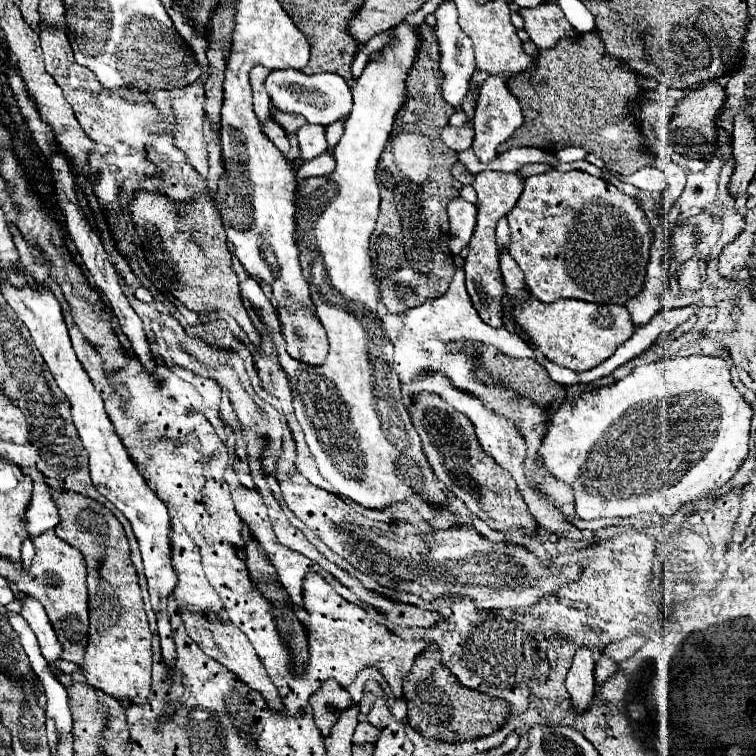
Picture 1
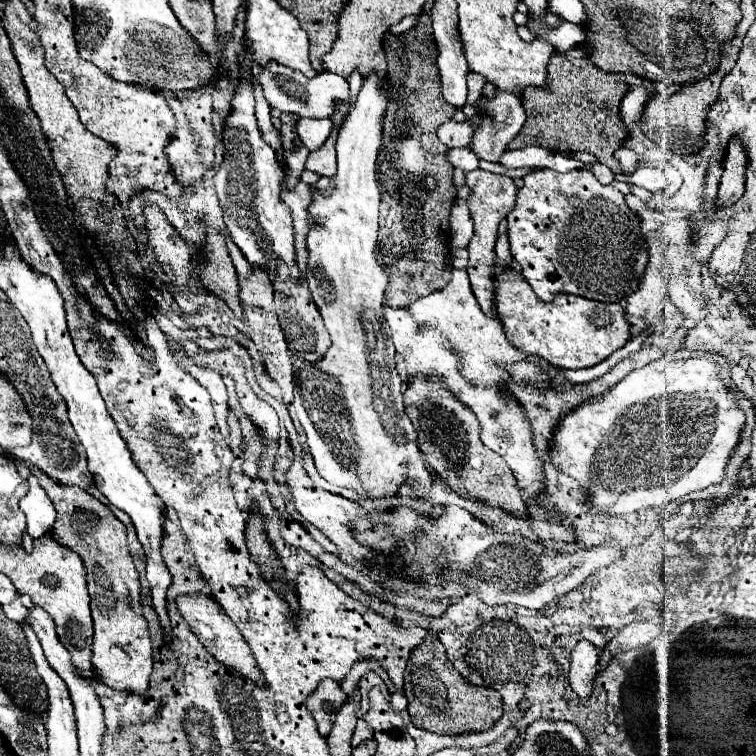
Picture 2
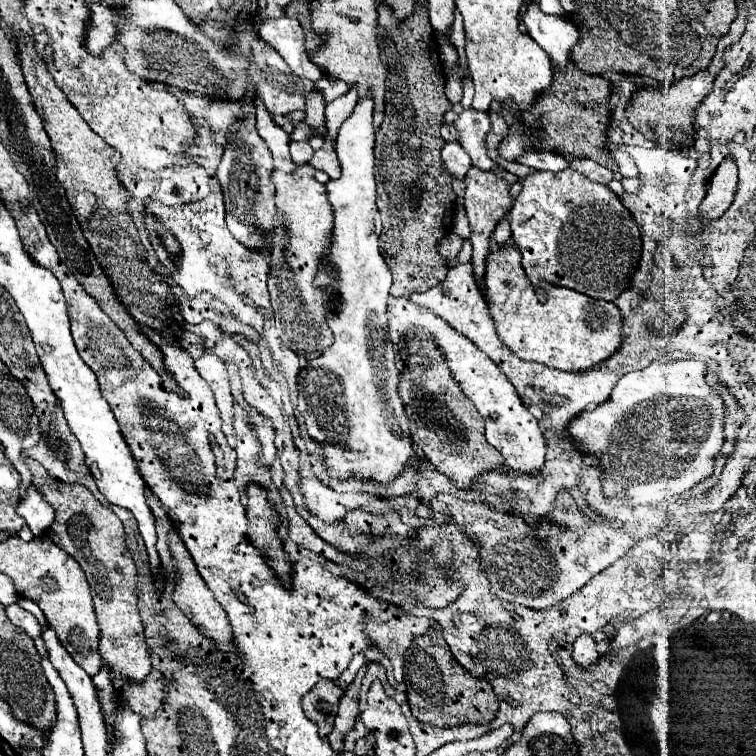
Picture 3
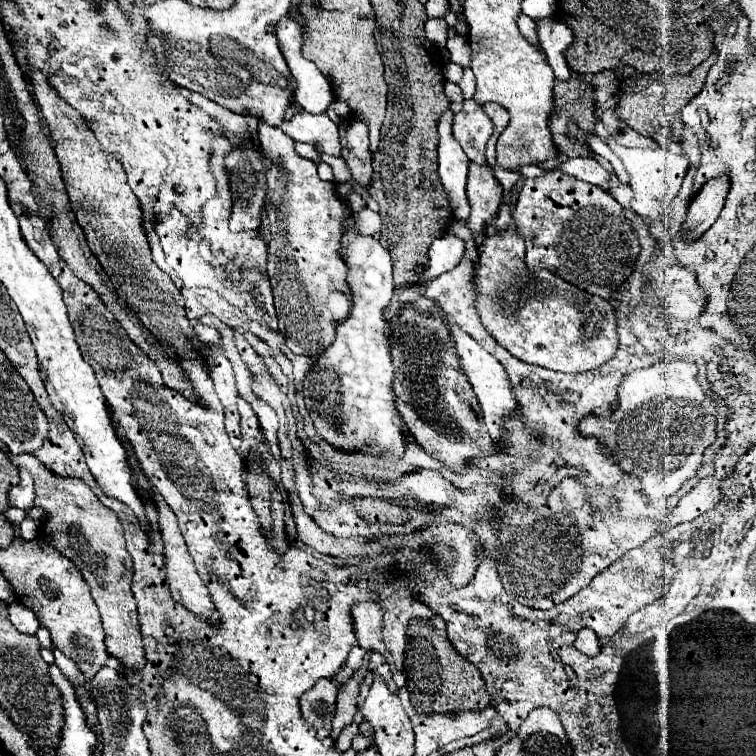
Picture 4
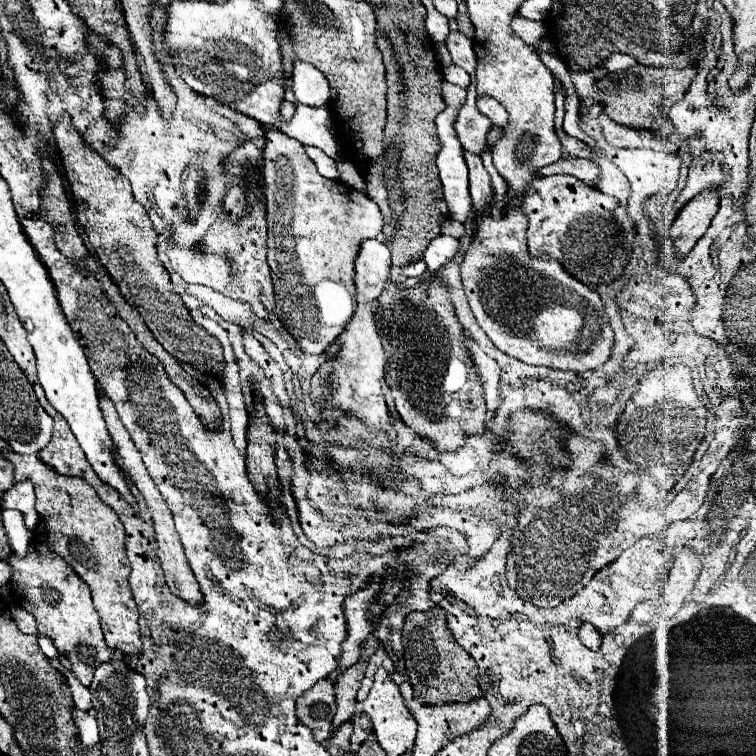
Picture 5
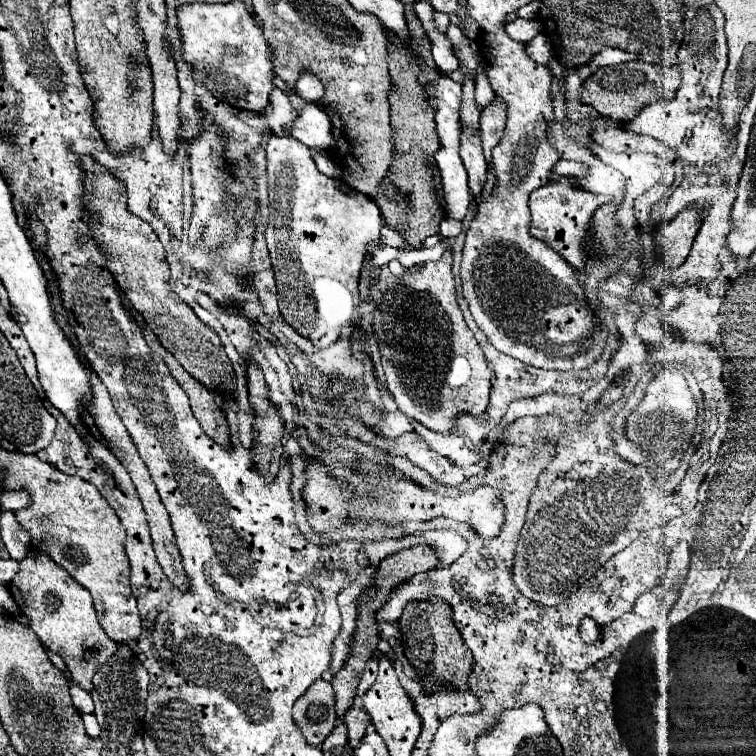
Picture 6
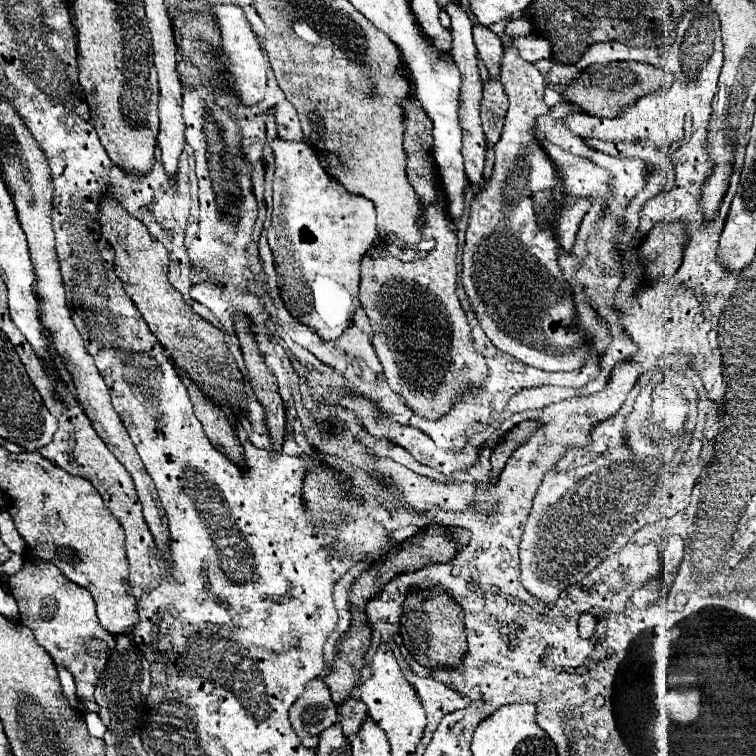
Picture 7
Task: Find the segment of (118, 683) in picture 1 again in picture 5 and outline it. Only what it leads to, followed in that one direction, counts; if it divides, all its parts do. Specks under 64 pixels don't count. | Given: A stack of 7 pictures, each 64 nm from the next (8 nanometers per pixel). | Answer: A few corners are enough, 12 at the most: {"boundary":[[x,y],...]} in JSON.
{"boundary":[[2,452],[34,536],[90,586],[108,648],[142,646],[126,532],[86,480]]}

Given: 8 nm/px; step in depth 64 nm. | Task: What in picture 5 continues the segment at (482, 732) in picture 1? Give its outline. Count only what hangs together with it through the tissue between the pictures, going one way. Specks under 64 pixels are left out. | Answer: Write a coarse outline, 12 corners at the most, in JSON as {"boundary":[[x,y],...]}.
{"boundary":[[444,608],[410,612],[404,666],[420,702],[482,696]]}

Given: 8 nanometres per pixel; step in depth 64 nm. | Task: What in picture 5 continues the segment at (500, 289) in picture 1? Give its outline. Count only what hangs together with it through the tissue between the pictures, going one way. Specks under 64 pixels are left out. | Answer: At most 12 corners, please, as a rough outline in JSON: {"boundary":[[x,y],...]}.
{"boundary":[[464,150],[476,214],[492,202],[492,182],[478,154]]}

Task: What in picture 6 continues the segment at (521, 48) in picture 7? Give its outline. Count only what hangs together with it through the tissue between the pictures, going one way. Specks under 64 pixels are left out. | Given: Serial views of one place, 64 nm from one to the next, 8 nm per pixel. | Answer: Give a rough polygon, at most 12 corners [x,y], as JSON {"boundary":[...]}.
{"boundary":[[544,34],[524,42],[532,60],[548,64],[554,58]]}

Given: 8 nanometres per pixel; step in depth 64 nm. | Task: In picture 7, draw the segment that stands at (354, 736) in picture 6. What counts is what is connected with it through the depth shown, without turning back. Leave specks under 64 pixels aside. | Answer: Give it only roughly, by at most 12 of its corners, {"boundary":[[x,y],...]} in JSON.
{"boundary":[[348,696],[338,724],[350,738],[368,716],[362,700]]}

